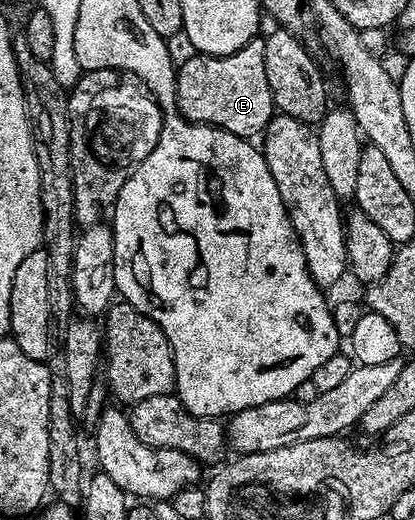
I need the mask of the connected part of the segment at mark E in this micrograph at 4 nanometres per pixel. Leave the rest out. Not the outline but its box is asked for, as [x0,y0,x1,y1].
[175,38,276,141]

